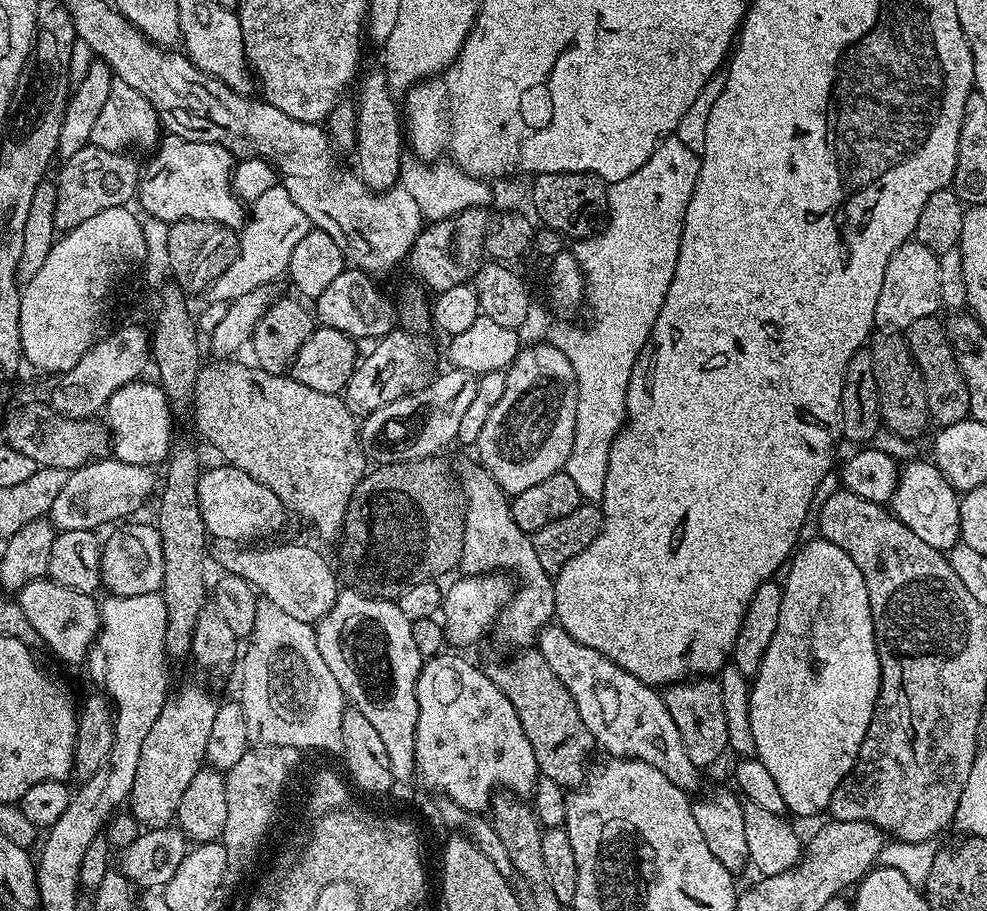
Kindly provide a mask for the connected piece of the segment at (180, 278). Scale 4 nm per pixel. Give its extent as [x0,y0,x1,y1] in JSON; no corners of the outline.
[168,220,240,293]

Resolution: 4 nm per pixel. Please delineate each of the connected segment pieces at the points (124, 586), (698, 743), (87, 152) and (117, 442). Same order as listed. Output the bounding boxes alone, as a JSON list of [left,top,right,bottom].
[[100,522,165,596],[663,678,728,769],[54,146,142,233],[102,383,174,465]]

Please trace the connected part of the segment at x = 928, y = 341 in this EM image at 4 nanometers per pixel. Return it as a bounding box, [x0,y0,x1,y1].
[906,316,970,426]

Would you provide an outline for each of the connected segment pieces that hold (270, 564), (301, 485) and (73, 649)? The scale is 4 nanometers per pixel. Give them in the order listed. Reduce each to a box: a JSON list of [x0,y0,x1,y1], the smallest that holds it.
[[220,544,338,625],[191,362,366,541],[18,578,100,664]]

